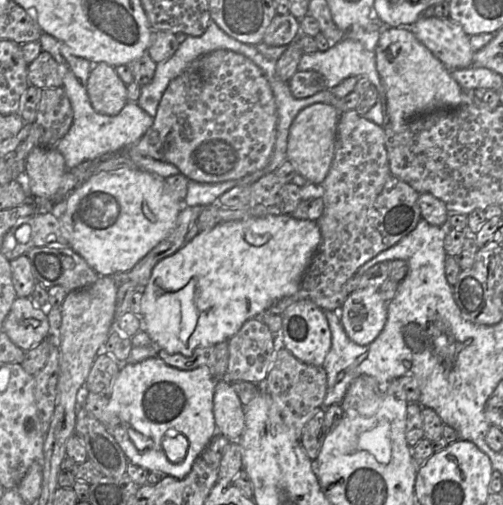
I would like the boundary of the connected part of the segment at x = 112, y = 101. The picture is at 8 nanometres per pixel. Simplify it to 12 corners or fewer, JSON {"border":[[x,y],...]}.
{"border":[[94,64],[87,94],[94,110],[115,116],[128,102],[115,67]]}

